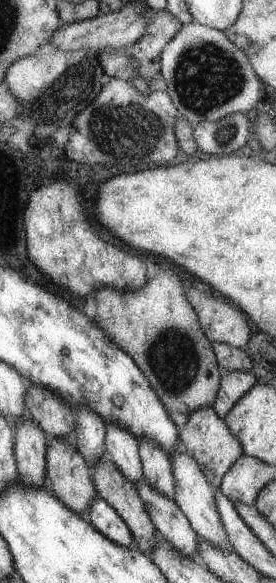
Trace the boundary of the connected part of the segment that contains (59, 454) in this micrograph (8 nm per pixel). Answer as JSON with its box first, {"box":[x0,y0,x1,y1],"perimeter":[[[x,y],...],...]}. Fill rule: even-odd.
{"box":[45,438,98,516],"perimeter":[[[51,438],[48,441],[45,454],[45,480],[48,484],[48,492],[51,492],[65,507],[80,514],[80,516],[86,516],[89,504],[98,498],[93,483],[92,470],[73,447],[71,441],[64,440],[64,438]]]}

